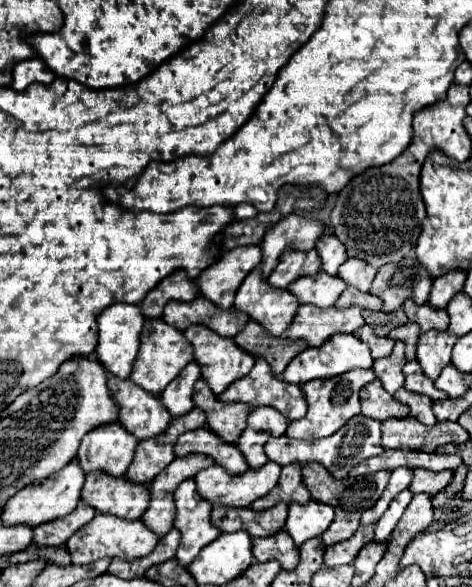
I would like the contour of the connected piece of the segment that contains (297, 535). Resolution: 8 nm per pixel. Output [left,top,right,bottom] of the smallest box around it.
[286,502,334,546]

